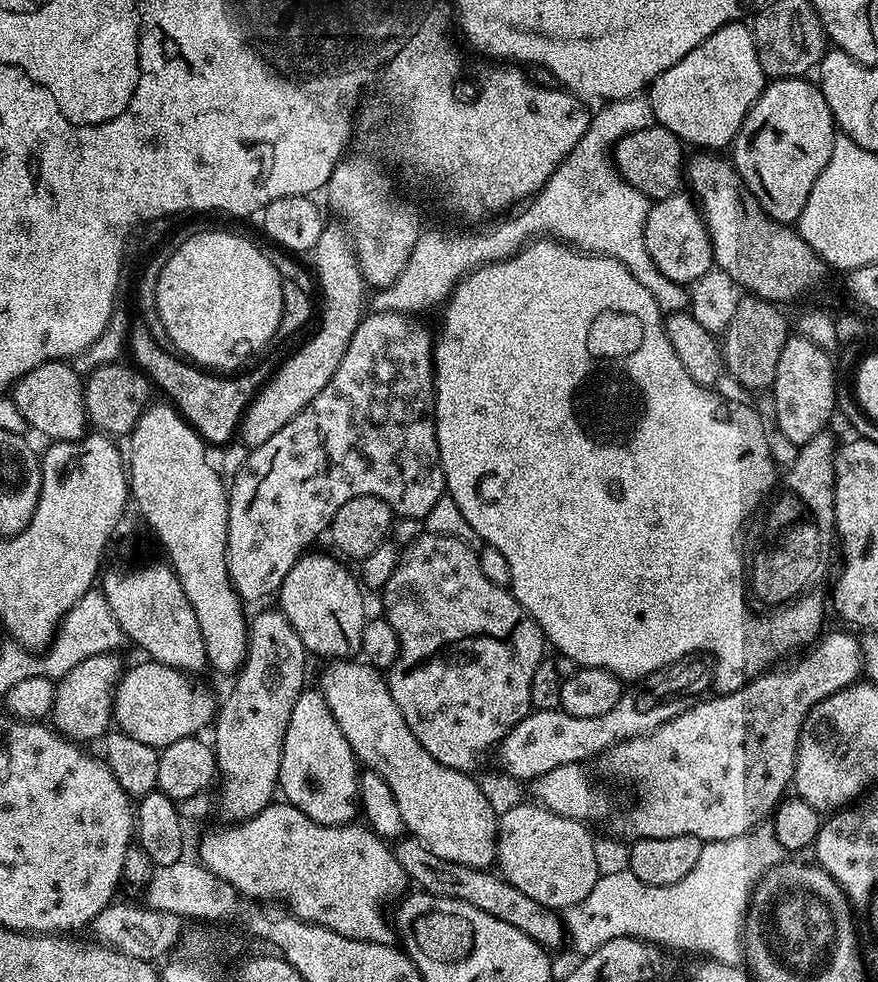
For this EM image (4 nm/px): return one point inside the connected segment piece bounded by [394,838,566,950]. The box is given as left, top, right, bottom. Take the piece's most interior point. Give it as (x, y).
(486, 890)

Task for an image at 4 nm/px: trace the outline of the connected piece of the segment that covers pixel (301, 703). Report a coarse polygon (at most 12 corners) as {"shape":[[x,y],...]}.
{"shape":[[301,692],[279,791],[319,824],[358,816],[360,777],[324,693]]}

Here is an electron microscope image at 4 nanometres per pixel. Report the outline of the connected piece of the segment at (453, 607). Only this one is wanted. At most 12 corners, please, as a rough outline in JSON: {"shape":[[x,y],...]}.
{"shape":[[427,530],[382,590],[388,689],[471,773],[533,711],[544,631]]}

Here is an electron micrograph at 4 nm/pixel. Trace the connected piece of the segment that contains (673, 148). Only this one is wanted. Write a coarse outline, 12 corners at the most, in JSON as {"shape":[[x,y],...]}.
{"shape":[[659,126],[617,140],[620,177],[649,201],[686,184],[685,145]]}

